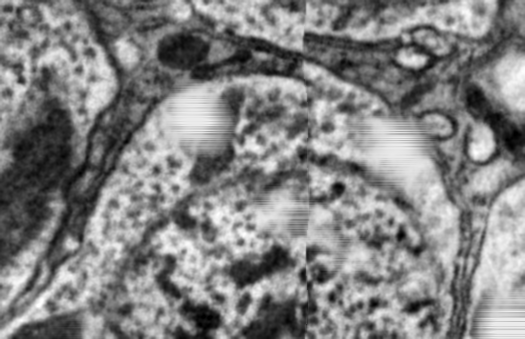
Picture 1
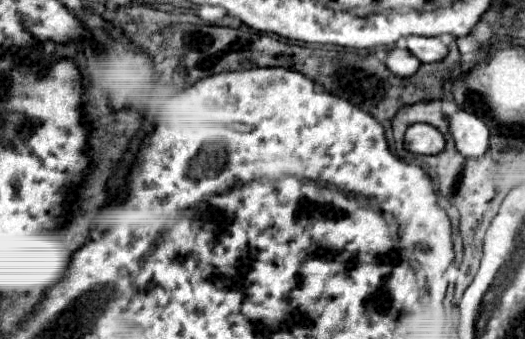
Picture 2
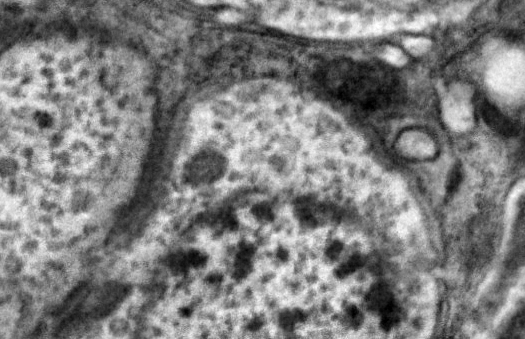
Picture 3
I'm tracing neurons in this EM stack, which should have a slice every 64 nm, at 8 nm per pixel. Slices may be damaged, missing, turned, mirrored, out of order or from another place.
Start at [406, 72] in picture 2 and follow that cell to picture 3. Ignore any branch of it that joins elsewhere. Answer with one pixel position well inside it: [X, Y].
[392, 55]

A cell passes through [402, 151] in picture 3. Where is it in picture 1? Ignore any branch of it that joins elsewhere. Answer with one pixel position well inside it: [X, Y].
[435, 126]

